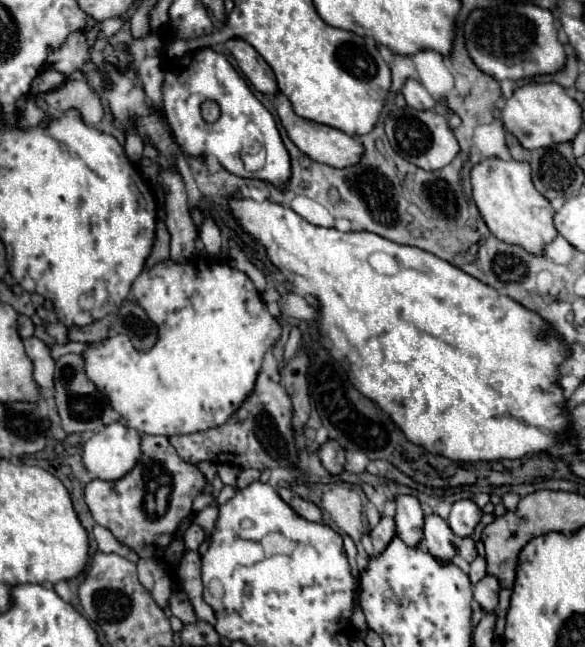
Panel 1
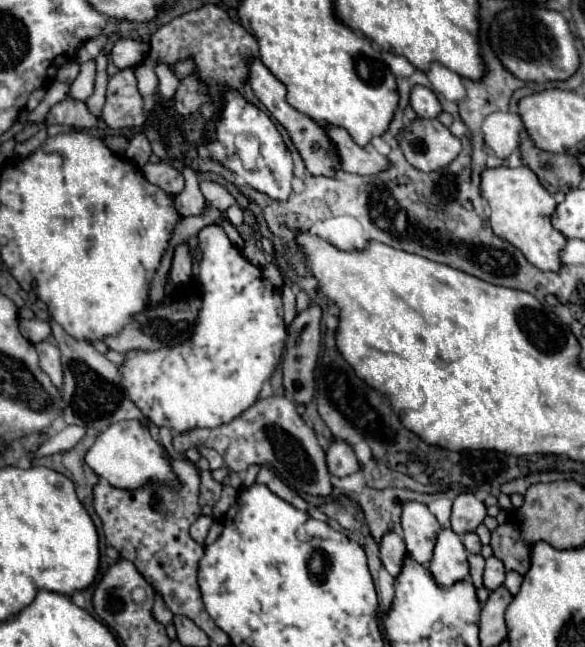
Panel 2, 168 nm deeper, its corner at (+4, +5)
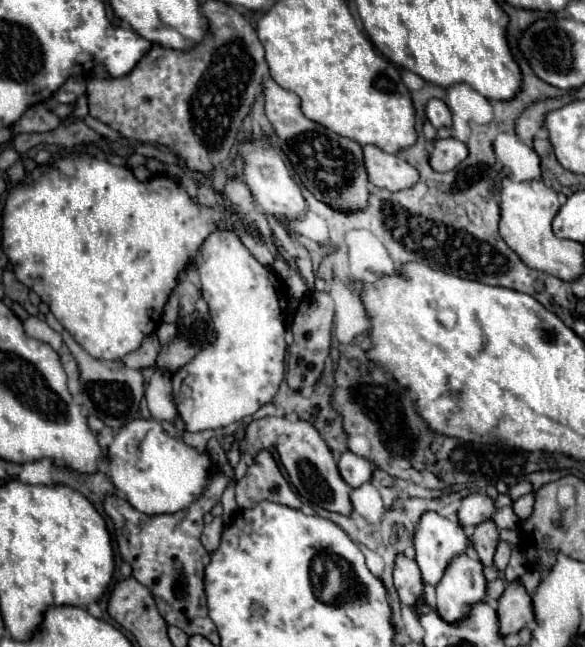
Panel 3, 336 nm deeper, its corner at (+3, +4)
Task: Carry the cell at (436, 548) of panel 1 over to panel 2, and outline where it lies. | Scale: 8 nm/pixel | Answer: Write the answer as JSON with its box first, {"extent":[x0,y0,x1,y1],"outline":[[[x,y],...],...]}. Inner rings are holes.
{"extent":[429,528,469,586],"outline":[[[445,528],[439,532],[429,570],[439,586],[453,586],[469,578],[467,550],[453,530]]]}

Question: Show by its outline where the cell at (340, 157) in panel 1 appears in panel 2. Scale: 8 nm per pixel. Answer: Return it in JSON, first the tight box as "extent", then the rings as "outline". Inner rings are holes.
{"extent":[325,126,389,176],"outline":[[[329,126],[325,130],[327,130],[329,138],[337,144],[341,166],[345,172],[375,176],[377,172],[383,172],[385,168],[389,168],[389,160],[385,156],[381,156],[371,144],[369,146],[355,144],[355,140],[343,128]]]}

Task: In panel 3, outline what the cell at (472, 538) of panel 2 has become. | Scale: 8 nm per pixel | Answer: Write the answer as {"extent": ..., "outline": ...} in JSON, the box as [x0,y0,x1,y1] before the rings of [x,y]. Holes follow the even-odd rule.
{"extent":[470,519,498,565],"outline":[[[492,519],[478,525],[470,535],[470,545],[478,553],[478,559],[482,561],[482,565],[492,565],[496,543],[498,543],[498,527]]]}

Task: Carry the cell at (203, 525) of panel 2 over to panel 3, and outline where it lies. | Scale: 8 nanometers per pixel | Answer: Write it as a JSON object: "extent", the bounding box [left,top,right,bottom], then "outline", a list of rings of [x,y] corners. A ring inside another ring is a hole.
{"extent":[202,517,222,551],"outline":[[[214,517],[212,523],[208,523],[202,531],[202,545],[206,547],[206,551],[214,551],[218,547],[220,533],[222,533],[222,519]]]}

